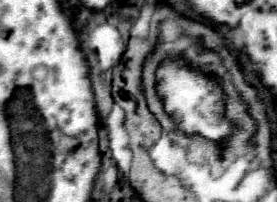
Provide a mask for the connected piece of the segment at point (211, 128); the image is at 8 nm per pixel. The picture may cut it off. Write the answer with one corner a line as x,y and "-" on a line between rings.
166,60
158,70
158,92
164,100
164,108
168,114
178,118
178,128
186,134
200,134
208,140
220,140
226,134
230,134
230,124
222,116
222,90
214,86
212,80
208,80
204,74
190,70
182,64

